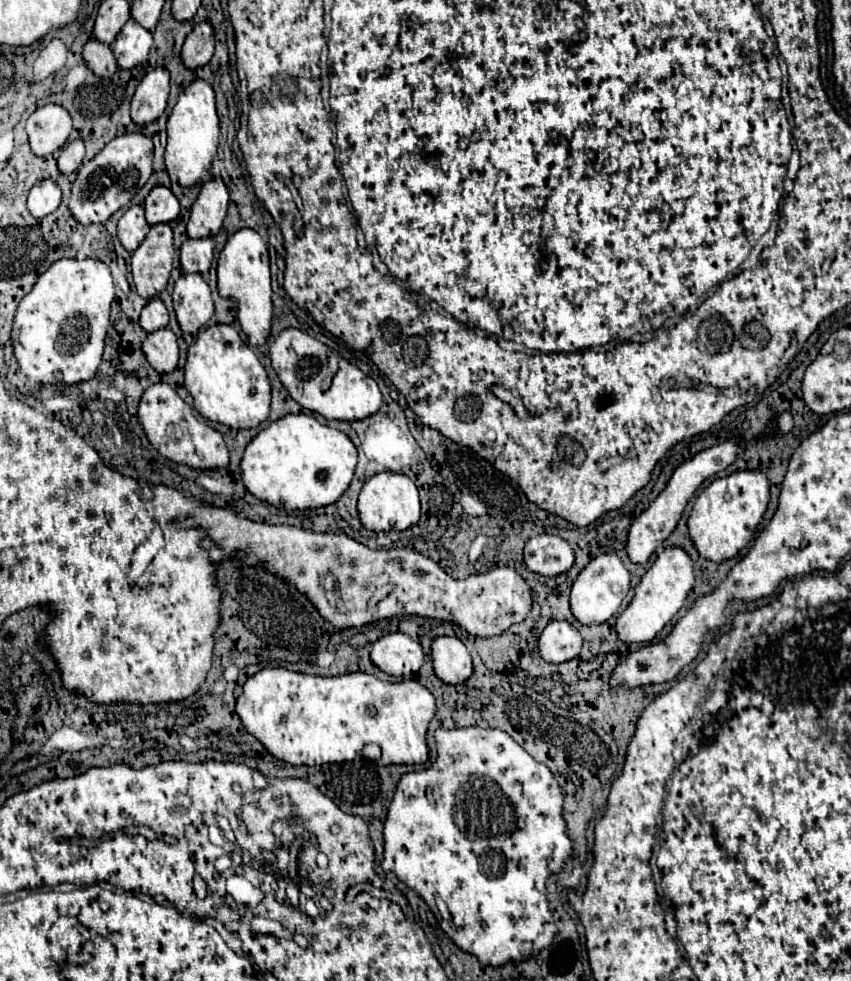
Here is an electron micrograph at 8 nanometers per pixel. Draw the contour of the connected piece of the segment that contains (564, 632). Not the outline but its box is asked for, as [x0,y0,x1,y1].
[539,622,583,664]

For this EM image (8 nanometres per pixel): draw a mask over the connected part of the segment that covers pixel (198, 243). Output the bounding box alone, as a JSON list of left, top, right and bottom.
[181,238,215,274]

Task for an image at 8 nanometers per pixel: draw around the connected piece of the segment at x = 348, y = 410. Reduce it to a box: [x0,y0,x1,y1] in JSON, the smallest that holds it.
[269,330,383,420]

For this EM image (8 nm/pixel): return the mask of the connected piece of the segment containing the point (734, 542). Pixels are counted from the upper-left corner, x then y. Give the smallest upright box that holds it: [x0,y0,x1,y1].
[689,470,771,564]

